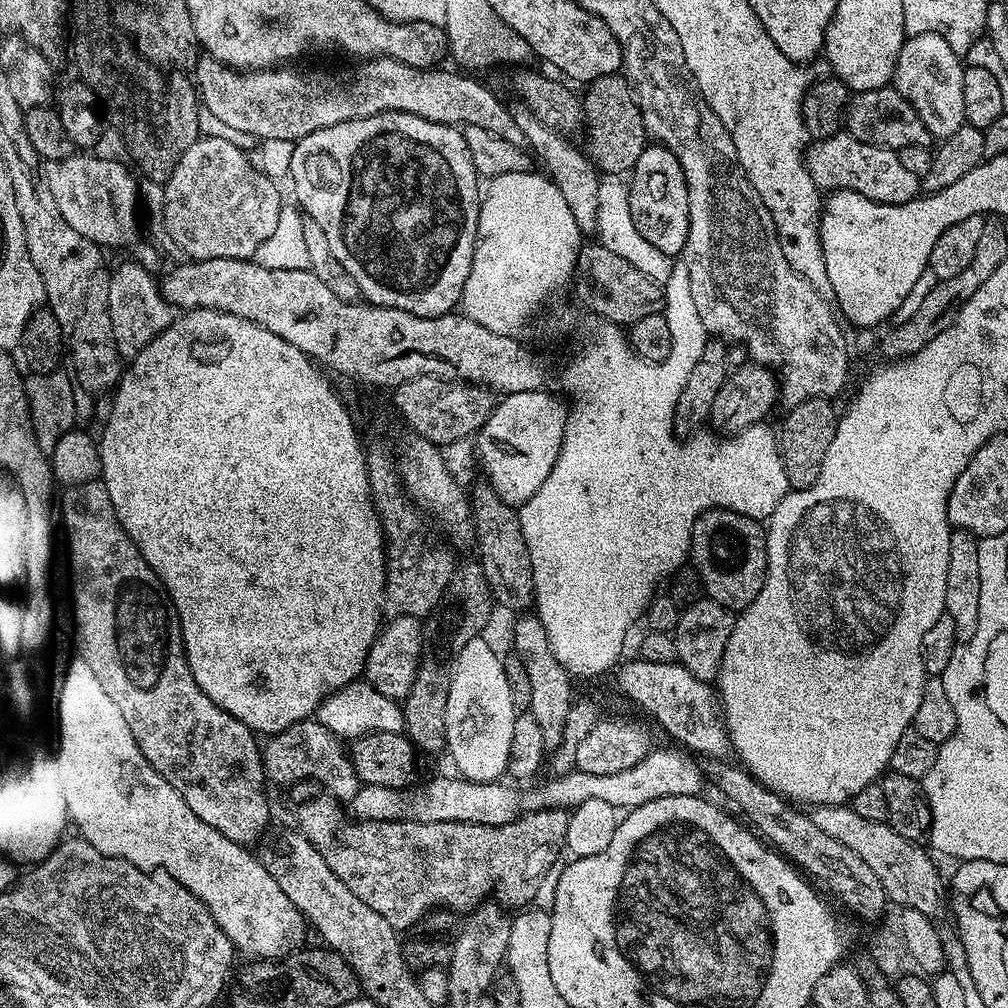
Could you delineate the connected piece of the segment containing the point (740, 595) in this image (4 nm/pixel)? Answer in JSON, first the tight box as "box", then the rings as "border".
{"box":[690,508,768,612],"border":[[[712,508],[694,522],[690,564],[696,569],[707,599],[718,602],[729,612],[743,612],[764,585],[768,569],[768,533],[765,525],[729,508]]]}

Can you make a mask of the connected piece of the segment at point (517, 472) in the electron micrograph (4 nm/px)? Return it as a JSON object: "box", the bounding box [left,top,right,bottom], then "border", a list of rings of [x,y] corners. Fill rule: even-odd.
{"box":[474,390,569,506],"border":[[[549,390],[519,392],[504,396],[493,407],[490,418],[474,437],[480,464],[484,467],[487,483],[508,504],[519,506],[534,498],[534,494],[552,476],[554,462],[560,453],[566,430],[569,405],[563,404]]]}

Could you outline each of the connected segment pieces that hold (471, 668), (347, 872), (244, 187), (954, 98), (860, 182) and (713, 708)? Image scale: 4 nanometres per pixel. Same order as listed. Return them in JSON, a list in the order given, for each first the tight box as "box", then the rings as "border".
[{"box":[444,638,517,784],"border":[[[484,638],[466,642],[450,664],[444,719],[446,752],[452,755],[463,779],[490,784],[507,773],[517,715],[501,653],[496,653]]]},{"box":[336,808,569,930],"border":[[[541,808],[532,810],[519,820],[511,820],[508,824],[499,824],[498,826],[486,826],[485,824],[463,824],[462,822],[434,822],[433,824],[421,822],[415,818],[405,819],[403,822],[398,820],[377,820],[375,822],[356,822],[356,825],[348,832],[348,840],[354,847],[348,852],[348,865],[336,868],[338,878],[348,882],[350,890],[370,906],[370,910],[378,910],[390,926],[398,930],[410,930],[420,920],[430,912],[437,910],[447,910],[453,914],[467,914],[474,908],[479,908],[481,904],[489,899],[492,888],[496,888],[495,903],[503,906],[508,910],[523,910],[533,903],[538,894],[539,883],[542,882],[543,876],[551,870],[556,859],[562,856],[565,851],[565,840],[567,838],[567,824],[569,813],[562,808]]]},{"box":[163,135,285,261],"border":[[[205,135],[182,154],[178,166],[164,184],[163,231],[168,231],[167,239],[173,240],[177,249],[193,261],[214,258],[252,260],[260,248],[274,238],[285,219],[284,200],[276,188],[279,188],[277,181],[257,170],[245,149],[221,136]]]},{"box":[894,34,965,138],"border":[[[938,34],[908,36],[898,54],[894,87],[910,106],[914,106],[918,118],[922,118],[926,130],[934,138],[946,138],[965,124],[962,106],[964,69],[961,57],[950,50],[950,42]]]},{"box":[804,134,922,204],"border":[[[837,134],[813,143],[807,149],[804,165],[808,167],[808,173],[816,187],[821,190],[857,192],[883,204],[910,202],[916,199],[922,188],[921,177],[905,170],[899,155],[893,149],[863,144],[858,142],[858,138],[847,134]]]},{"box":[615,658,733,761],"border":[[[633,658],[629,664],[621,663],[615,676],[621,690],[646,715],[653,716],[661,728],[681,744],[681,749],[709,760],[727,761],[733,755],[722,705],[711,683],[699,680],[678,662],[667,664],[639,658]]]}]

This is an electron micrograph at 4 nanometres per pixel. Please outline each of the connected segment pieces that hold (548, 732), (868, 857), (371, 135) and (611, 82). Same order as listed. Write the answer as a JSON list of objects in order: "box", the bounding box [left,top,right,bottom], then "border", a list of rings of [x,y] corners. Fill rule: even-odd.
[{"box":[512,614,574,750],"border":[[[520,614],[515,617],[516,625],[512,628],[512,640],[516,643],[514,654],[526,666],[526,674],[530,678],[530,698],[532,699],[531,713],[538,718],[538,726],[542,729],[542,736],[546,738],[546,749],[555,750],[559,748],[564,731],[566,730],[566,714],[570,714],[570,706],[574,699],[572,693],[573,677],[568,675],[568,669],[563,668],[550,646],[550,638],[546,634],[546,626],[542,626],[539,616],[535,614]]]},{"box":[810,804,946,918],"border":[[[817,804],[811,809],[810,815],[814,826],[830,834],[837,842],[842,842],[842,846],[850,846],[874,874],[878,874],[878,882],[882,882],[882,890],[887,894],[889,901],[893,905],[900,905],[910,910],[921,911],[922,914],[936,918],[940,912],[940,907],[946,904],[946,884],[940,881],[940,872],[936,869],[936,864],[920,849],[919,843],[902,838],[902,834],[895,832],[886,822],[870,822],[862,818],[859,814],[854,814],[854,810],[848,804]]]},{"box":[290,112,482,316],"border":[[[383,112],[382,114],[374,114],[370,118],[358,118],[350,122],[338,122],[338,126],[326,126],[326,130],[314,130],[314,134],[306,134],[306,138],[295,141],[296,154],[292,159],[292,171],[290,173],[291,183],[296,183],[296,200],[302,207],[308,211],[309,219],[321,227],[324,234],[330,240],[330,246],[333,247],[333,256],[338,258],[342,266],[346,268],[354,276],[358,286],[360,287],[360,295],[367,303],[380,304],[383,308],[397,308],[398,310],[406,310],[415,316],[447,316],[453,311],[452,308],[461,303],[464,295],[464,287],[467,279],[471,276],[472,263],[474,262],[474,250],[476,249],[476,235],[478,234],[478,222],[480,221],[480,201],[482,199],[482,180],[476,174],[476,166],[474,158],[470,156],[470,146],[466,146],[466,138],[463,131],[459,127],[451,124],[439,124],[438,122],[430,122],[421,116],[415,116],[409,112]]]},{"box":[582,74,646,178],"border":[[[623,74],[603,76],[591,81],[587,88],[588,93],[583,93],[582,96],[584,128],[588,132],[587,155],[601,173],[609,172],[607,175],[612,178],[623,177],[631,173],[646,147],[644,119],[636,93],[632,91],[632,85]]]}]

